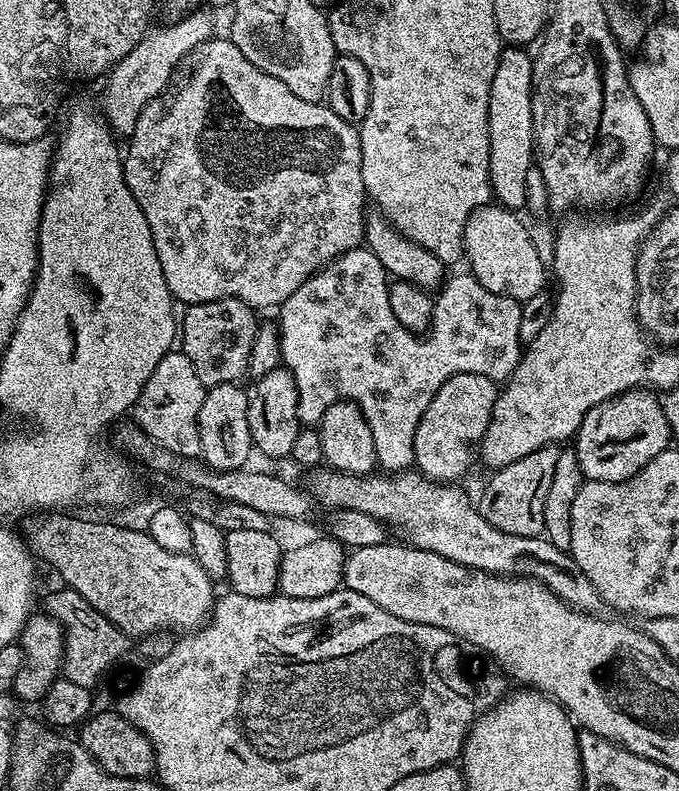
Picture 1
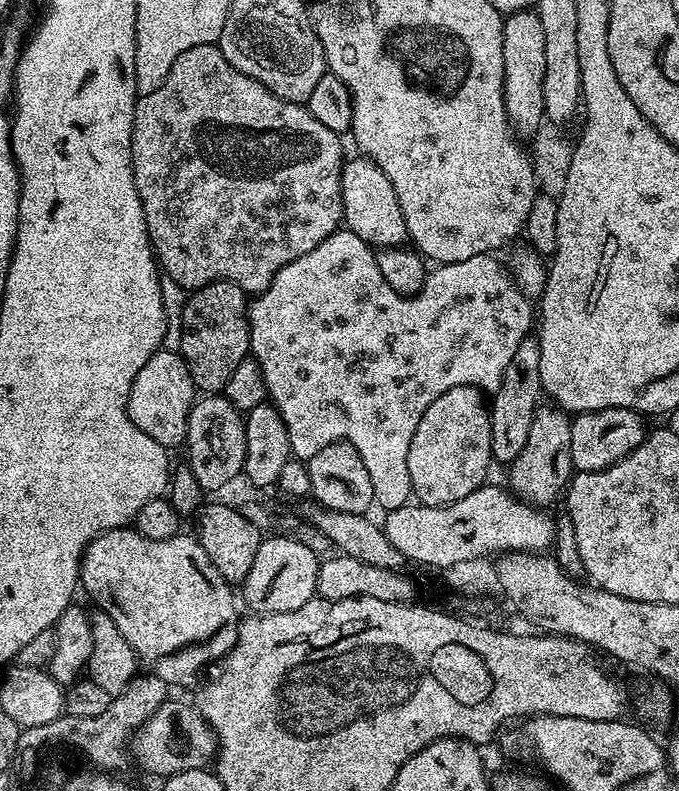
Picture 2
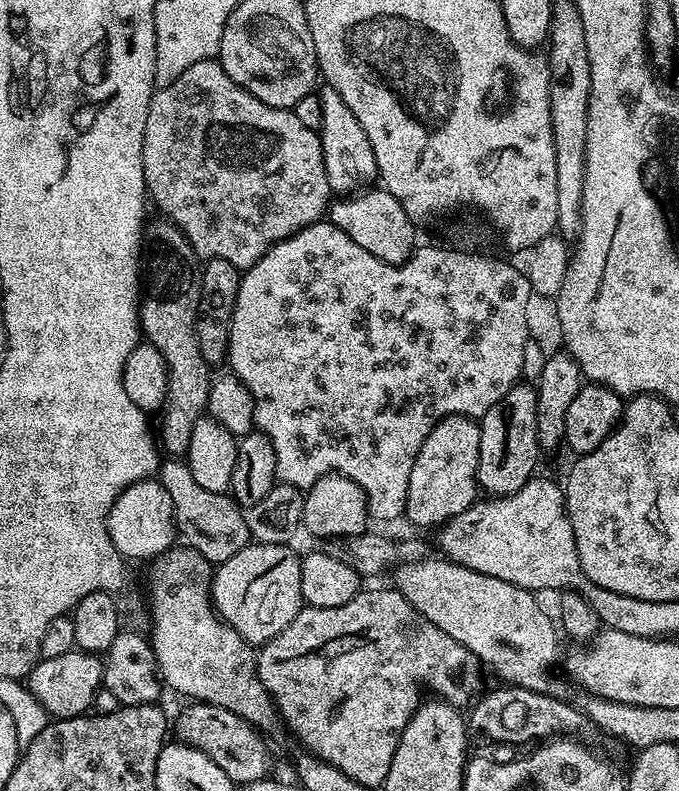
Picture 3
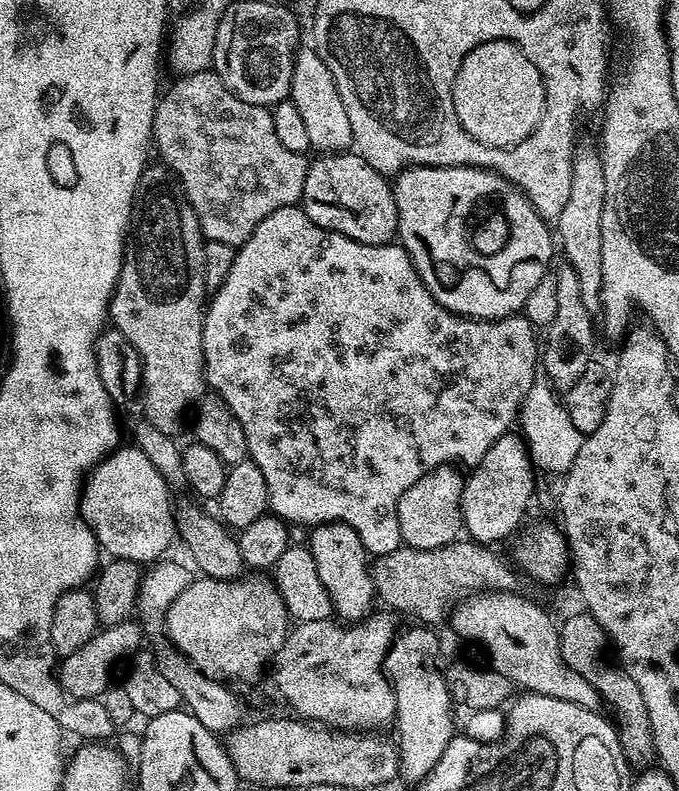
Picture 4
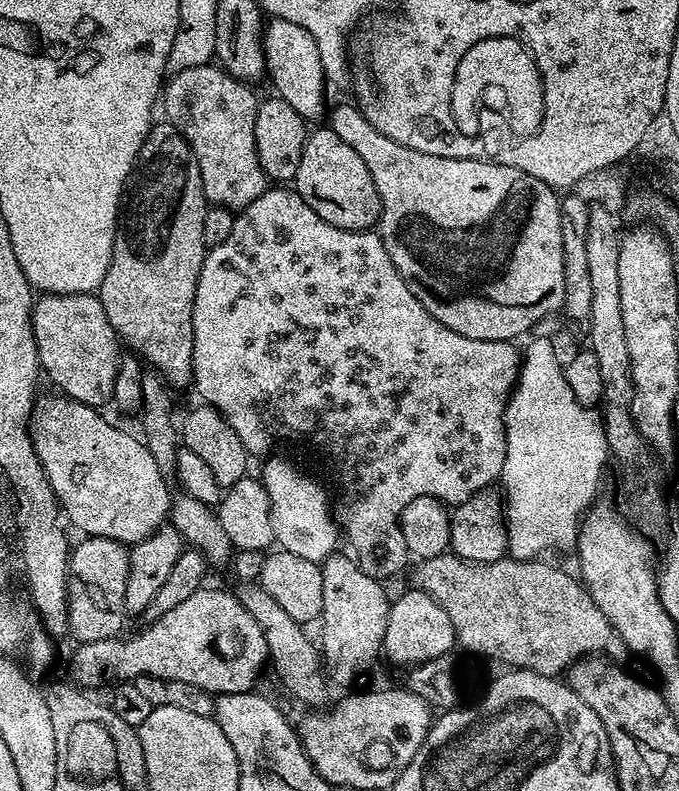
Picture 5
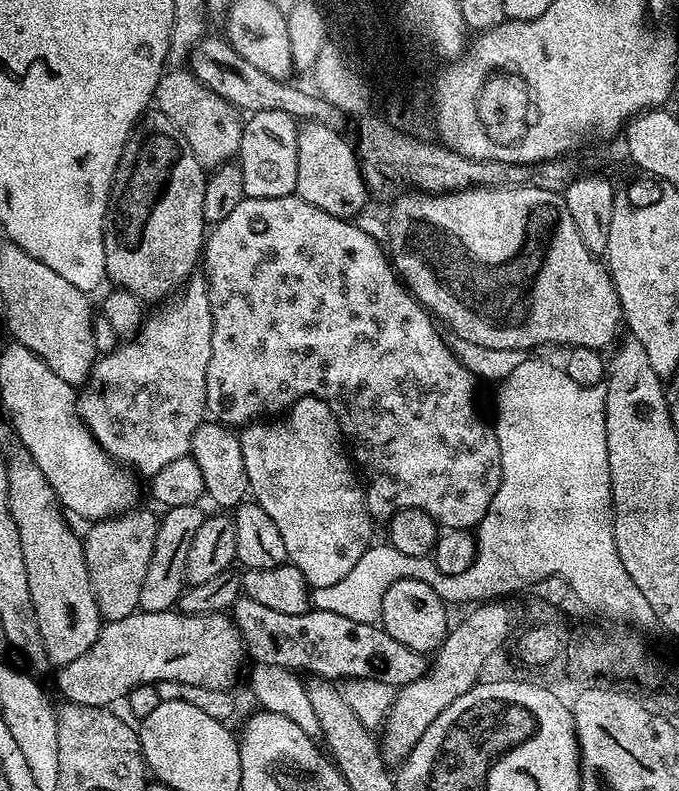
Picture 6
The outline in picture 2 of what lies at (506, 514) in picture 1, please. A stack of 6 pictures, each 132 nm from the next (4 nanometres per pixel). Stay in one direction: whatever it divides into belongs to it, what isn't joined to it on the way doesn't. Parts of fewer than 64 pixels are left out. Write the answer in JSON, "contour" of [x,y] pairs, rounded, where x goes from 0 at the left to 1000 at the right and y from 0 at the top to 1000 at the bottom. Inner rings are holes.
{"contour":[[[797,509],[781,534],[781,550],[775,552],[775,564],[769,564],[769,574],[763,574],[763,579],[747,593],[747,616],[778,637],[807,640],[823,622],[826,626],[835,618],[845,601],[841,547],[842,531],[838,522],[819,515],[817,509]]]}

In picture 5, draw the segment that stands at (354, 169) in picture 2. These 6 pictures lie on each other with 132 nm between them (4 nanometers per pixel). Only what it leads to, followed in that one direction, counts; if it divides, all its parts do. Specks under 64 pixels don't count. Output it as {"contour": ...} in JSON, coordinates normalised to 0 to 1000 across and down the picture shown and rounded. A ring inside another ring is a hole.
{"contour":[[[396,24],[390,37],[390,85],[393,100],[401,100],[406,110],[405,120],[421,128],[449,154],[465,152],[477,142],[477,111],[480,102],[474,88],[474,73],[468,68],[468,58],[462,58],[462,48],[445,38],[445,33],[433,33],[433,28]]]}

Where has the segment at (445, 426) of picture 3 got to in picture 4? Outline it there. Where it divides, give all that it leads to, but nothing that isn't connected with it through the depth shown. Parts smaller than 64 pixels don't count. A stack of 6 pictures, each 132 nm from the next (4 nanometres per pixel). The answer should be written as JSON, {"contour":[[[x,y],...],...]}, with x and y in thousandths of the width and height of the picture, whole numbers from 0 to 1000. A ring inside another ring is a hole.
{"contour":[[[655,589],[633,594],[592,630],[586,630],[583,654],[591,684],[602,693],[616,695],[639,695],[645,690],[657,690],[669,685],[680,673],[677,656],[677,636],[685,603],[677,602],[679,593],[672,589]]]}

